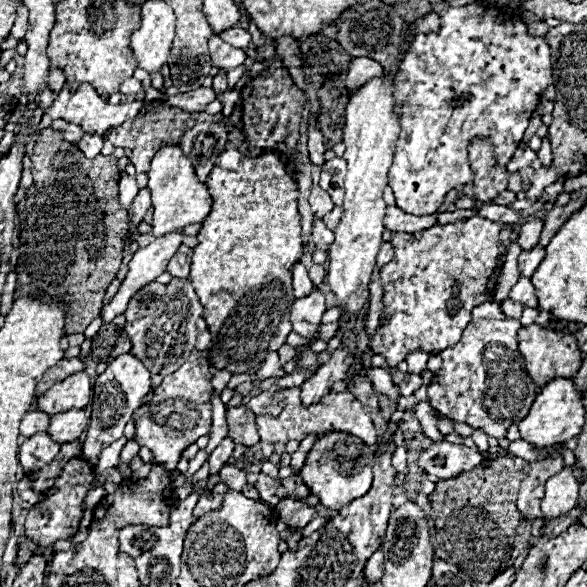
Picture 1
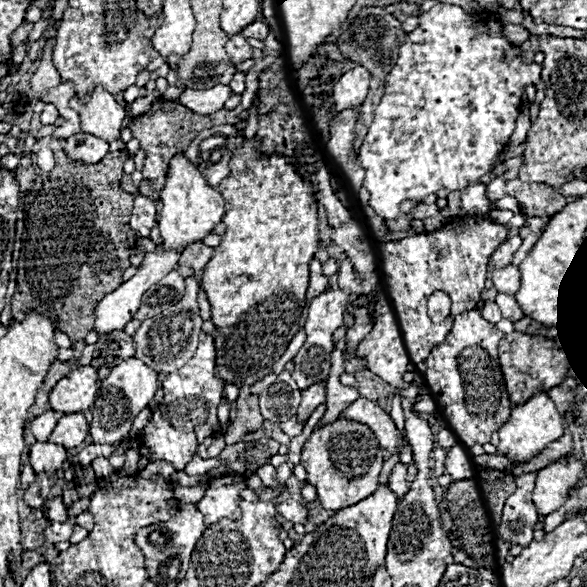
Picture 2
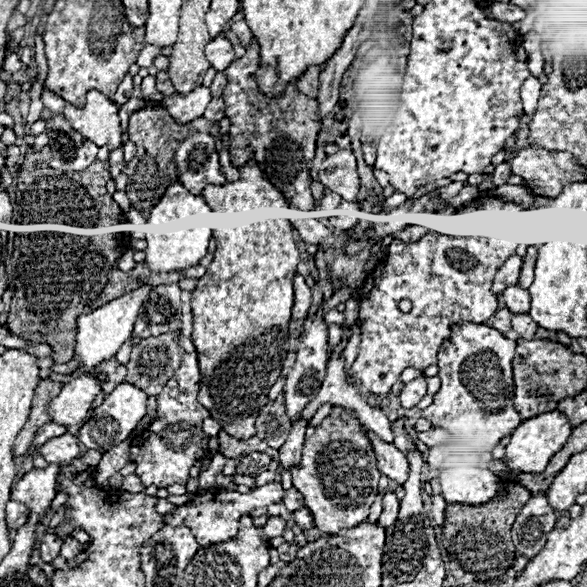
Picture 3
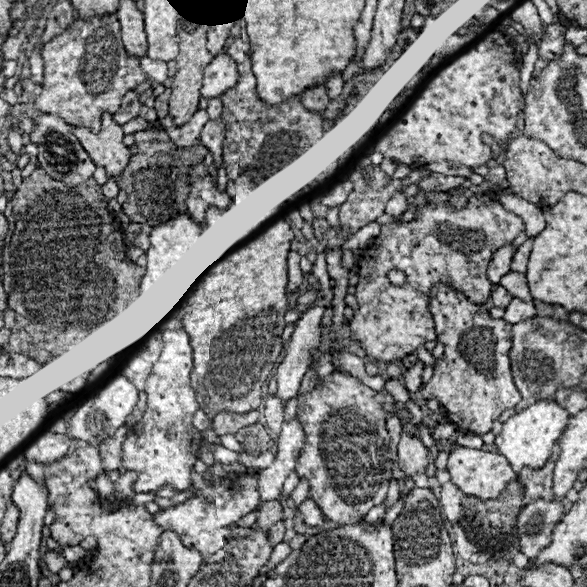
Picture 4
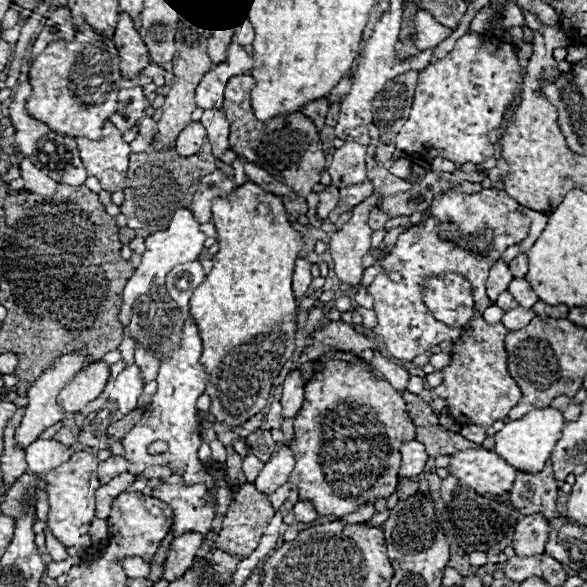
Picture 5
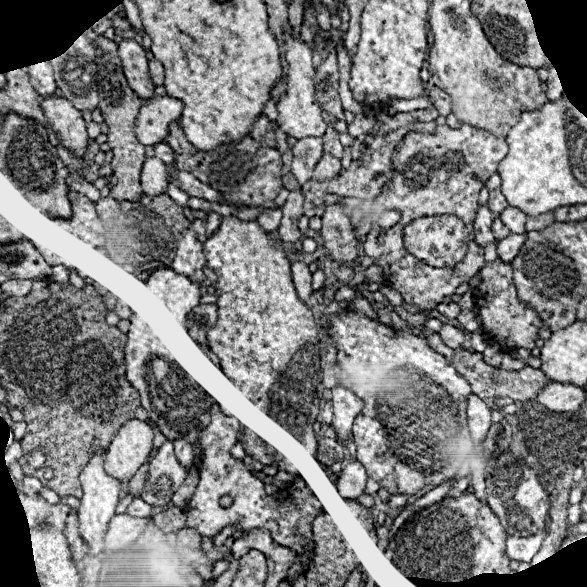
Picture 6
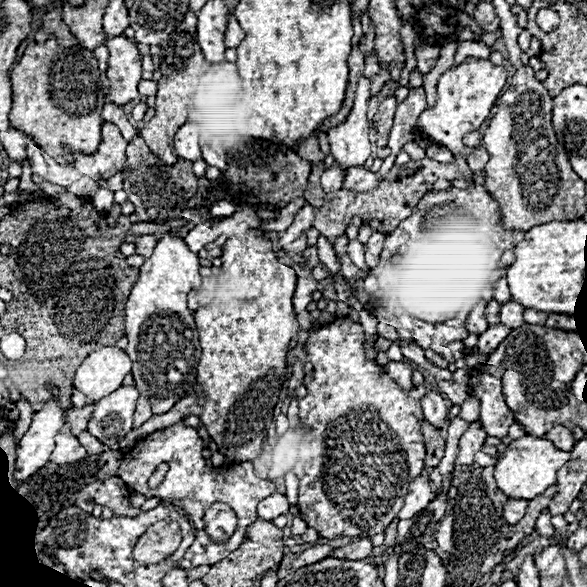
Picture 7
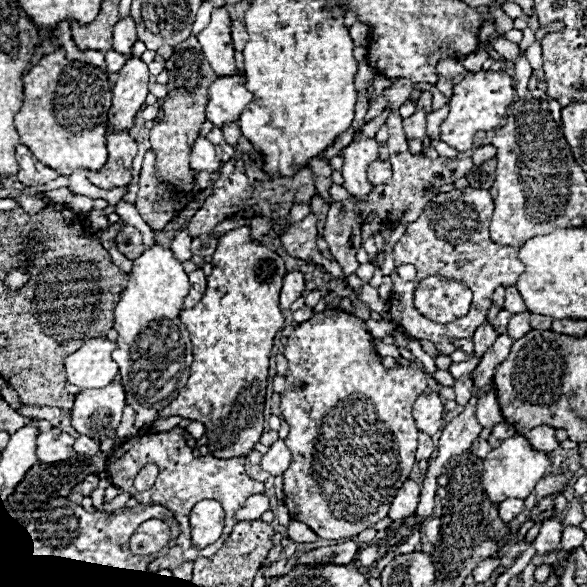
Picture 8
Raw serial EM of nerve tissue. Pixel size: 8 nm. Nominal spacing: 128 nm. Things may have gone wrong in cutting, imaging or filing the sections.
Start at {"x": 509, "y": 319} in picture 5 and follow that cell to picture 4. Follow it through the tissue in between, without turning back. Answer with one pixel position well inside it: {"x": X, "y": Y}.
{"x": 520, "y": 310}

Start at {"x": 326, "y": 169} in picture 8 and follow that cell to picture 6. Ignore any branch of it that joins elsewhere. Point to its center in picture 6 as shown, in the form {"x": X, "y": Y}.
{"x": 263, "y": 132}

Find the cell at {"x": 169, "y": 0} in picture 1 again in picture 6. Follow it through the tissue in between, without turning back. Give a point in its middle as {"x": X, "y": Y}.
{"x": 119, "y": 105}

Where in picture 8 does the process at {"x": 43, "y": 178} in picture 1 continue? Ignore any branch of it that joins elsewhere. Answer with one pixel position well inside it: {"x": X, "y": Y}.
{"x": 73, "y": 288}

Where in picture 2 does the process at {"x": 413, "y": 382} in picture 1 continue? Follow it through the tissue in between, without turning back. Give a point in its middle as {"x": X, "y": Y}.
{"x": 416, "y": 557}

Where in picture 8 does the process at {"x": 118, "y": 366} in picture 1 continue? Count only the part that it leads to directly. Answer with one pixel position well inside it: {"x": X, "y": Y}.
{"x": 96, "y": 413}

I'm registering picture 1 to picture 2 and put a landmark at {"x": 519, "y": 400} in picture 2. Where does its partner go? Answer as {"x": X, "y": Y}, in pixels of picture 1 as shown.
{"x": 537, "y": 394}

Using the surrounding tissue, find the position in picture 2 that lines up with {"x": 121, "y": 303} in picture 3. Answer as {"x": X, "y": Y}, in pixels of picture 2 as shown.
{"x": 129, "y": 292}

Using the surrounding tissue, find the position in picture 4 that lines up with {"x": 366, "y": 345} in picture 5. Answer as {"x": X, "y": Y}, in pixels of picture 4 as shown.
{"x": 359, "y": 343}

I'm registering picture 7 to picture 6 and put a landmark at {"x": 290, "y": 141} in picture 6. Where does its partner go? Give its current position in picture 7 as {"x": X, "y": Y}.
{"x": 327, "y": 152}

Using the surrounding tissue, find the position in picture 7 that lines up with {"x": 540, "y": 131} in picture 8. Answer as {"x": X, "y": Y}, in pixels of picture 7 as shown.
{"x": 530, "y": 127}

